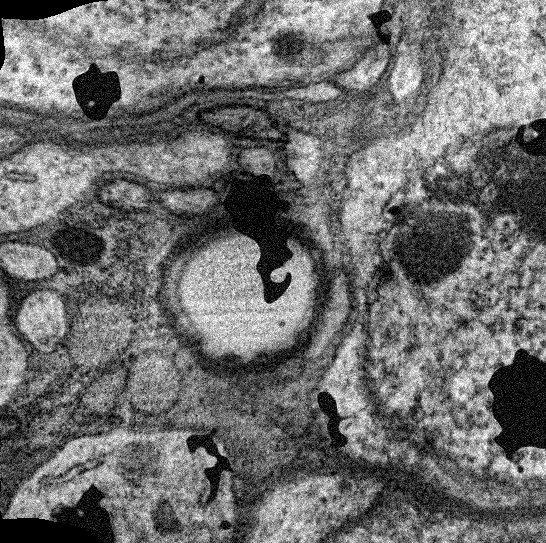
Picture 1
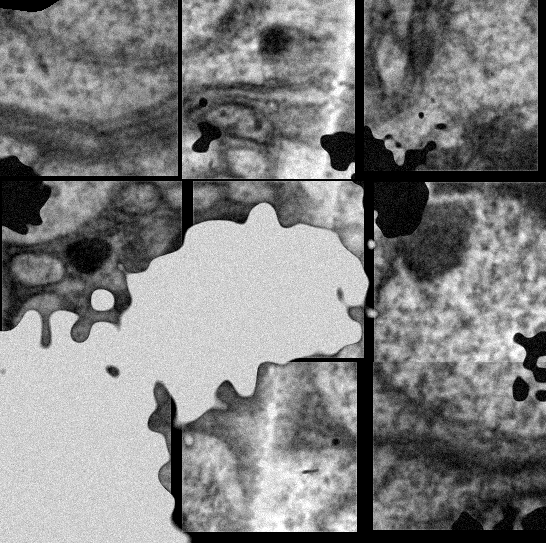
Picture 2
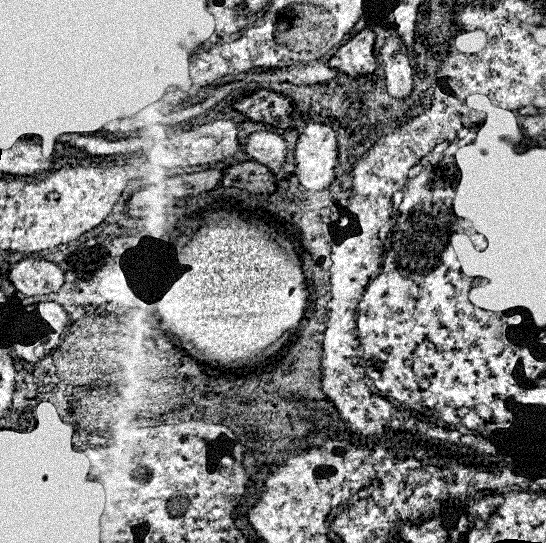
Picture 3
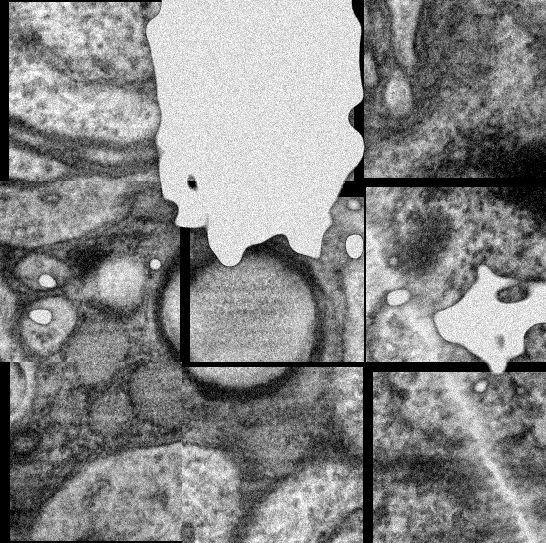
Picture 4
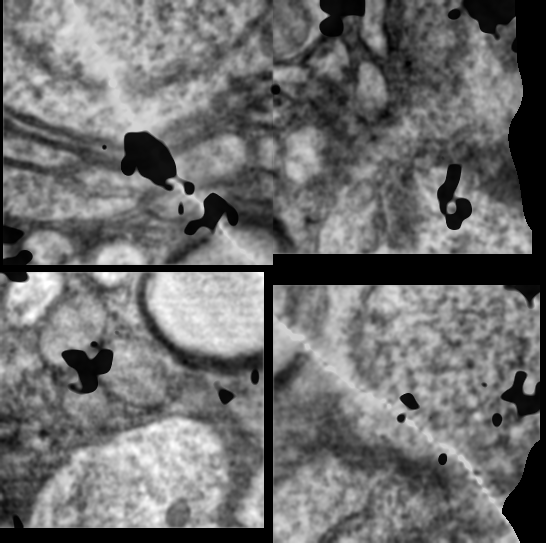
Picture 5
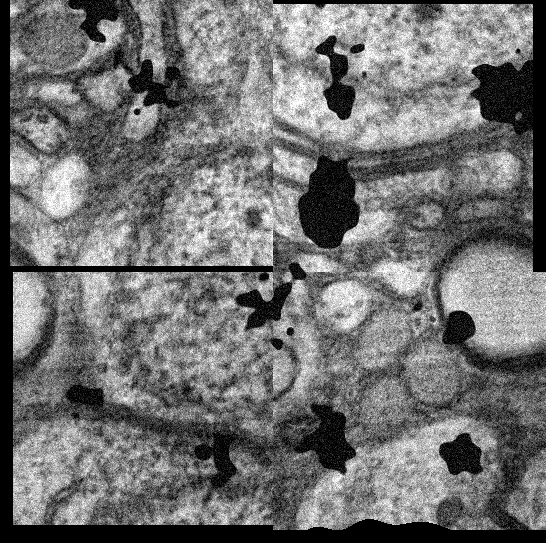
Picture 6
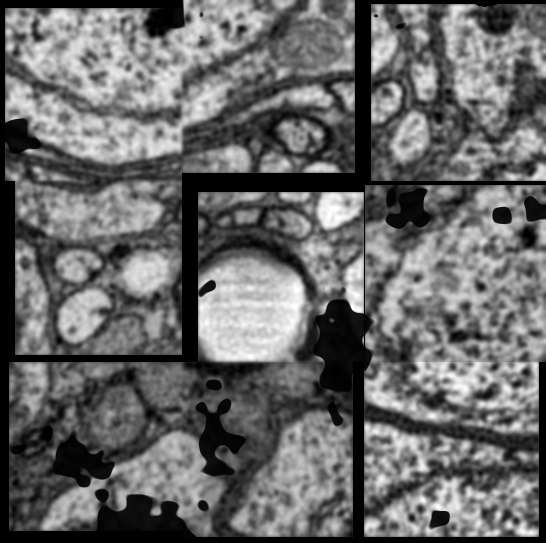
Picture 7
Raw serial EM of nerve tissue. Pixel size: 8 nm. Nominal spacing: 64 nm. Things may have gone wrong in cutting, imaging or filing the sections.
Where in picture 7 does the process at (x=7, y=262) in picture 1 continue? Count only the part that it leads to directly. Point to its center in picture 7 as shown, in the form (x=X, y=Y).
(x=75, y=265)

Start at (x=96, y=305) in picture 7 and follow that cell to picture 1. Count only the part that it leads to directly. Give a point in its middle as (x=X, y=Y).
(x=42, y=322)

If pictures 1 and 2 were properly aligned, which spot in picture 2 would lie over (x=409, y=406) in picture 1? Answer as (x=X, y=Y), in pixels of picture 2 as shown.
(x=415, y=383)

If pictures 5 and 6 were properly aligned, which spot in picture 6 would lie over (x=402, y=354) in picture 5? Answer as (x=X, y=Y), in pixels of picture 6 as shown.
(x=149, y=331)

